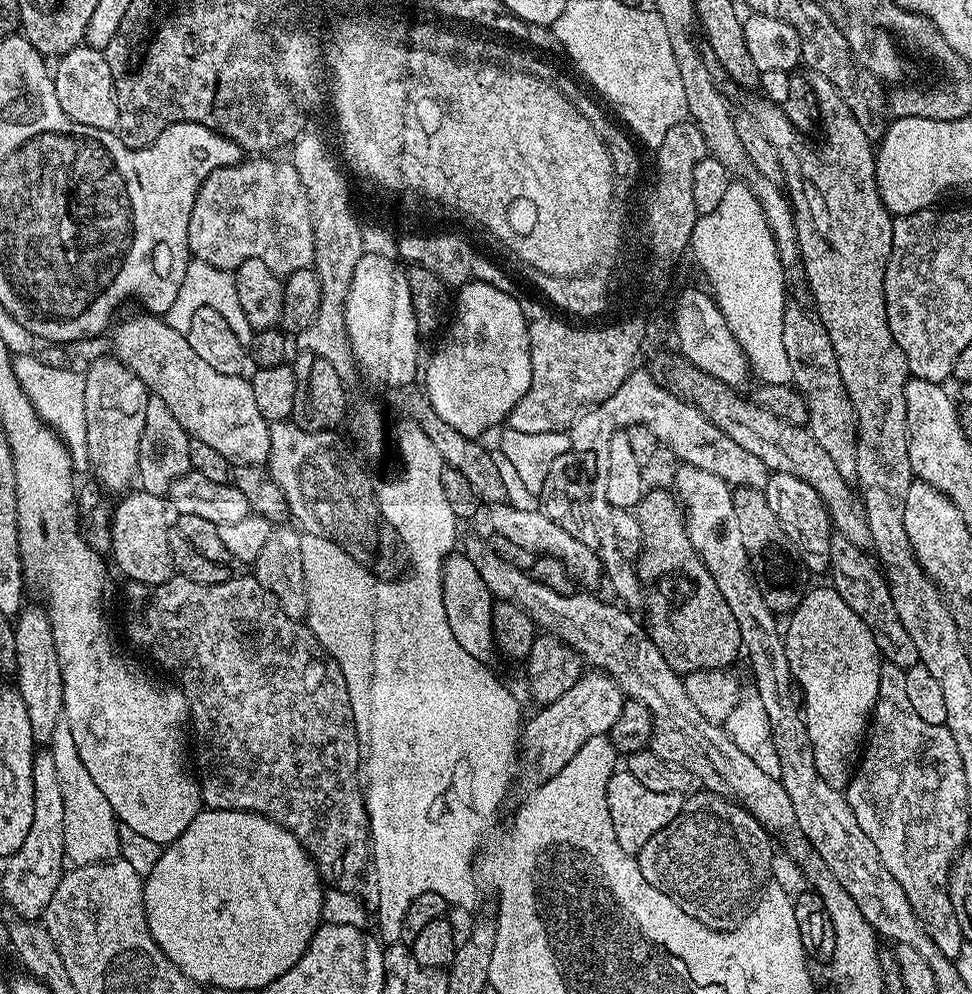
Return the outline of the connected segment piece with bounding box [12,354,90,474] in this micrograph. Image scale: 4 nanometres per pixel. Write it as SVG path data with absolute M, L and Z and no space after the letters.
M32 354L15 357L12 369L34 410L67 446L73 473L87 473L90 469L90 450L86 446L86 386L83 375L74 370L42 366L42 362L38 362Z

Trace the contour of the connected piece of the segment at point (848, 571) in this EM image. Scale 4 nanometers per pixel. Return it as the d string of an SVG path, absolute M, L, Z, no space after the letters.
M836 538L832 542L832 554L830 557L831 587L866 622L870 634L874 634L874 642L878 646L881 657L887 663L902 669L910 669L920 663L918 650L914 641L910 639L910 633L906 626L898 618L898 610L894 610L894 598L888 589L888 582L884 579L884 573L878 567L877 561L863 548L856 548L850 542Z

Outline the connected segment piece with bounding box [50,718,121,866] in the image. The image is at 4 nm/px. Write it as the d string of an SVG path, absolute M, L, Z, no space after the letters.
M63 718L54 728L50 741L50 751L54 758L54 767L58 769L58 782L62 789L62 803L66 806L64 823L64 854L73 865L104 864L119 857L118 823L106 794L94 786L94 778L86 774L78 758L78 746L74 746L74 734L70 734L70 722Z

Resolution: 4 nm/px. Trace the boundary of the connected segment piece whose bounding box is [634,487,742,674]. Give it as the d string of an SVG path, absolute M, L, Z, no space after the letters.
M649 487L634 509L638 526L642 526L642 550L634 563L641 585L646 586L642 608L648 611L648 639L658 646L658 650L662 650L662 658L670 662L675 672L687 674L711 668L727 669L732 666L728 664L742 656L738 618L734 618L730 606L726 606L722 590L718 590L710 570L706 570L702 558L694 550L681 507L673 493L669 492L664 488Z

